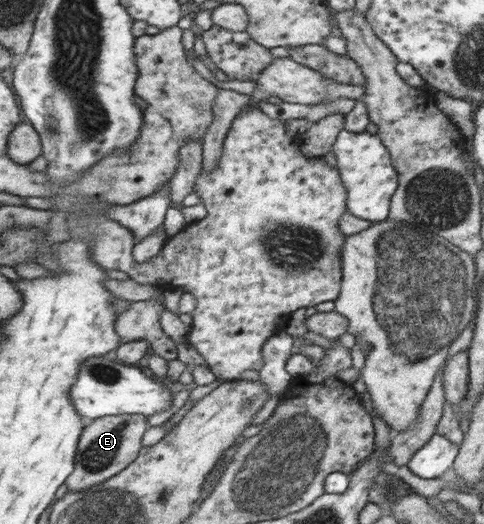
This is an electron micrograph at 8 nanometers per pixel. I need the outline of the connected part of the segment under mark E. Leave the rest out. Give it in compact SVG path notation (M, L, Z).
M120 414L90 420L88 426L80 433L74 455L74 470L66 478L67 492L81 491L89 486L98 485L122 472L140 450L140 438L146 430L143 414Z

